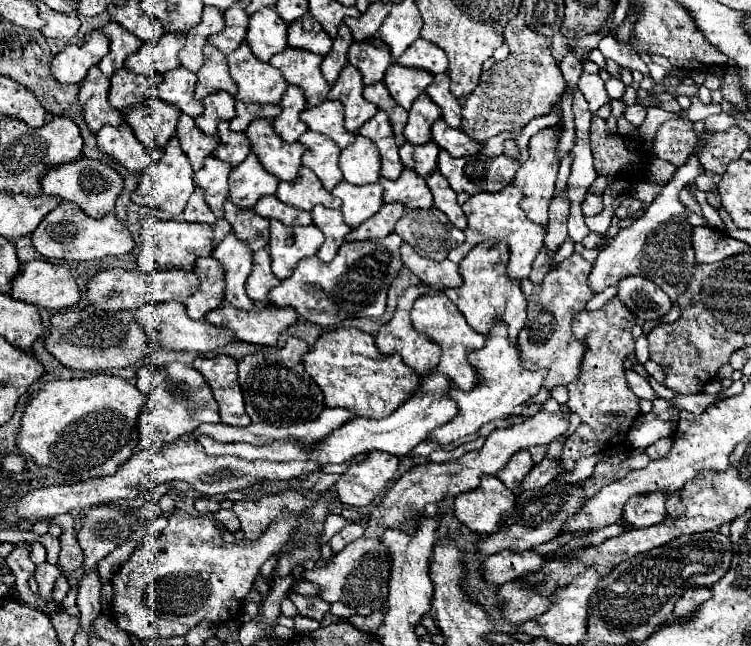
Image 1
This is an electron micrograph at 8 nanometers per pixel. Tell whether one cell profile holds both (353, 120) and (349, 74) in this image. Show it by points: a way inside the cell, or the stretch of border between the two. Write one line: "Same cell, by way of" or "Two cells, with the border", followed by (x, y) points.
Same cell, by way of (356, 121), (363, 115), (356, 91)

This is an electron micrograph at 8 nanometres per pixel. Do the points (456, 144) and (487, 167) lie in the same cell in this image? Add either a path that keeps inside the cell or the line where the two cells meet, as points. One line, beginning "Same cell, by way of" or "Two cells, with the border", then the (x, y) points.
Two cells, with the border (439, 149), (445, 150), (445, 153), (450, 154), (450, 156), (453, 156), (454, 158), (473, 156), (478, 153)

